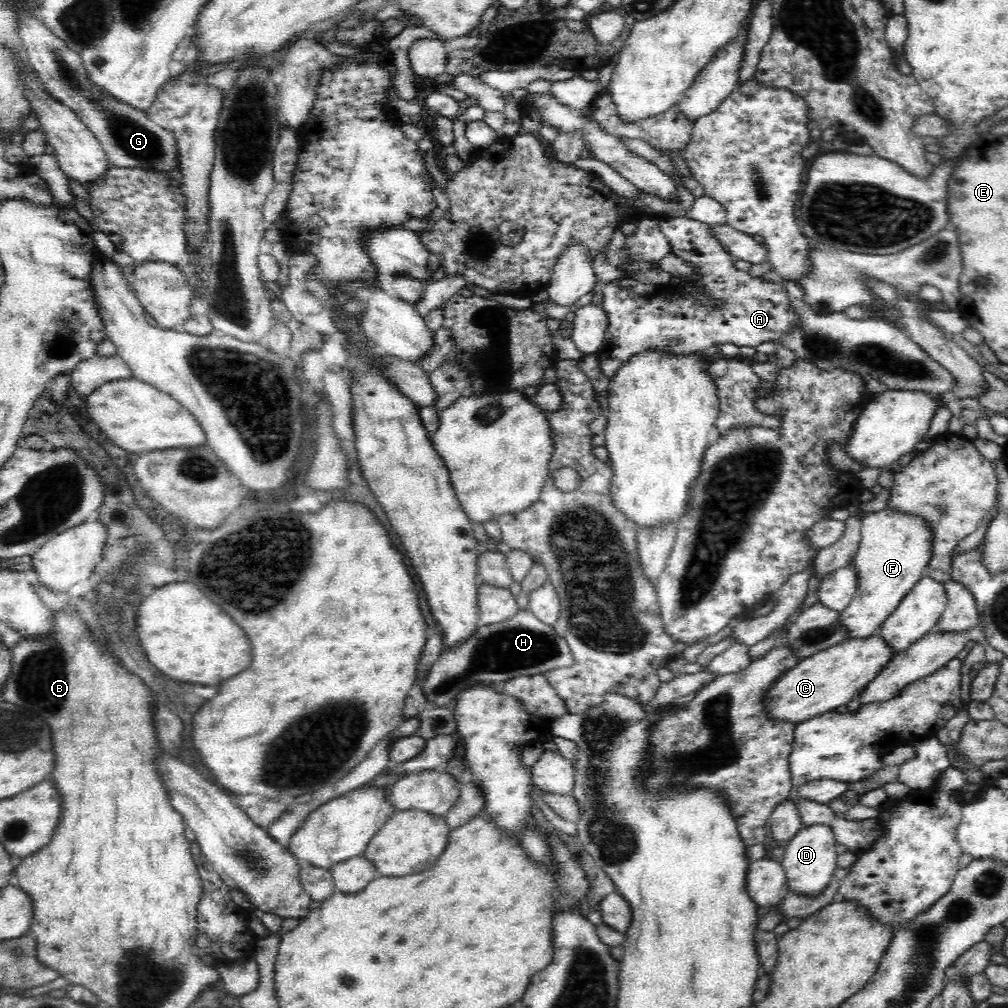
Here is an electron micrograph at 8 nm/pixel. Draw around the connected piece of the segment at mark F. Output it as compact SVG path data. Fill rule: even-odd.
M884 508L861 516L861 541L852 558L858 575L858 586L851 603L840 611L839 623L848 630L847 639L868 638L884 624L884 620L898 608L907 592L927 573L927 566L932 556L933 532L921 516L910 516L905 512L894 512Z

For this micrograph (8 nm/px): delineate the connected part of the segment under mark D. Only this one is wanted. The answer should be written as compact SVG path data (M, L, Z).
M813 824L800 829L796 836L788 840L781 865L787 876L787 885L790 893L804 896L820 896L832 882L836 870L837 853L834 846L837 844L831 826Z

